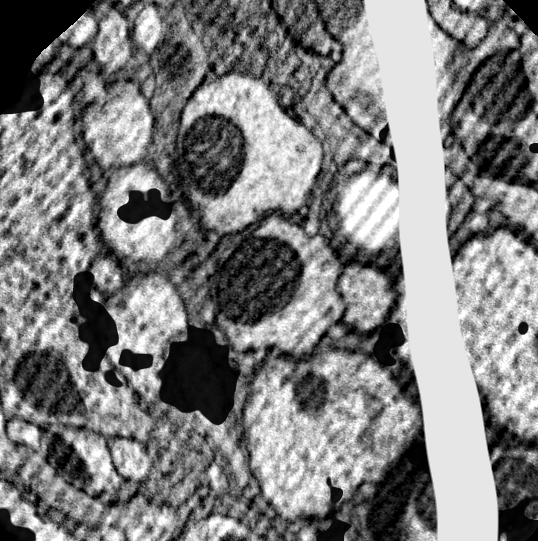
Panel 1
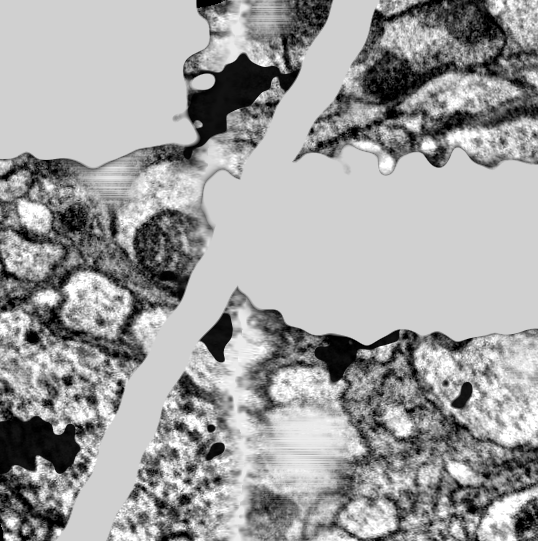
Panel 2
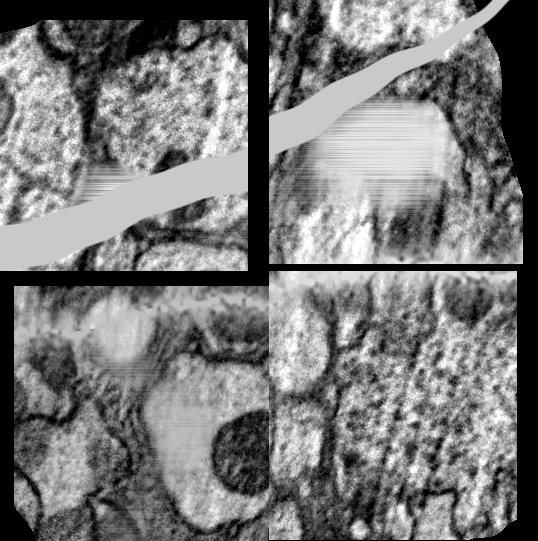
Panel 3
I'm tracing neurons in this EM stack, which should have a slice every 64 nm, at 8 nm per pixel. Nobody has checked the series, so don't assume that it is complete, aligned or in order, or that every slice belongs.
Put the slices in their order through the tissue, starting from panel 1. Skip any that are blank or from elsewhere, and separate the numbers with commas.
1, 2, 3

